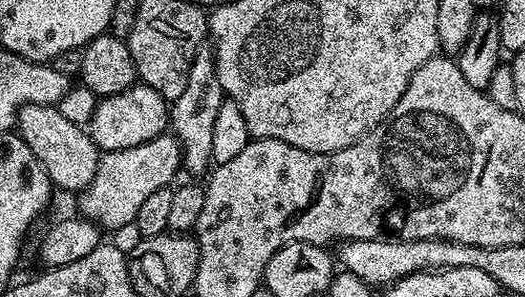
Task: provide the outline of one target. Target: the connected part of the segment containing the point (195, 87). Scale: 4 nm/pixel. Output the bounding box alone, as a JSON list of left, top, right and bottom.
[169,45,225,174]

